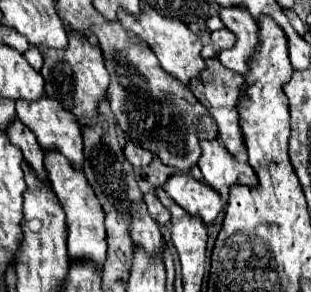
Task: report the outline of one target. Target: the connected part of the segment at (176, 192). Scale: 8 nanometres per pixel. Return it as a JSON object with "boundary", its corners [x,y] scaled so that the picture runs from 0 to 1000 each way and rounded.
{"boundary":[[[553,599],[527,627],[527,654],[611,736],[630,736],[675,771],[714,723],[707,668],[695,668],[662,627],[630,620],[605,599]]]}

